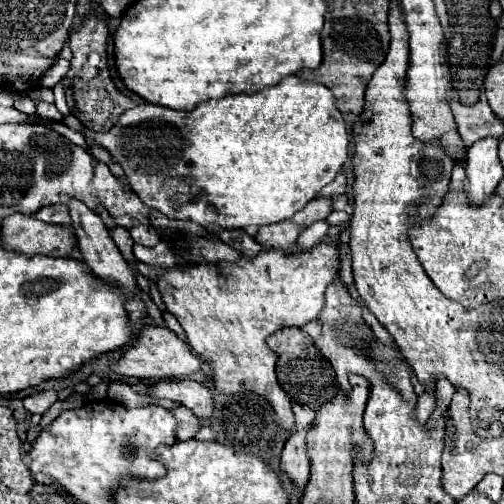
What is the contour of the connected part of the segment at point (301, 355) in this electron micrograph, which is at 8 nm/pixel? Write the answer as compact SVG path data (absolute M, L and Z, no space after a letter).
M286 327L276 331L268 337L268 345L274 353L278 353L278 383L286 391L286 395L302 405L308 405L310 409L318 411L326 401L332 401L338 393L336 375L328 361L324 361L308 333L304 333L300 327Z

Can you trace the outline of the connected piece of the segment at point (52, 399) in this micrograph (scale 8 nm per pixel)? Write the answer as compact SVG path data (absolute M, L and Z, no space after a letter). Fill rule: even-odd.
M38 391L38 393L32 393L32 395L28 395L26 399L24 399L24 407L26 407L26 411L30 411L30 413L46 413L50 407L52 407L52 403L56 403L58 401L58 395L56 395L56 391Z

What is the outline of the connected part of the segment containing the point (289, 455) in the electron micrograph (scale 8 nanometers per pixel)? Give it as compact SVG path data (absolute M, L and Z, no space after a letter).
M312 425L296 429L282 451L282 471L288 473L300 491L304 491L310 477L310 457L306 449L306 435L310 429Z

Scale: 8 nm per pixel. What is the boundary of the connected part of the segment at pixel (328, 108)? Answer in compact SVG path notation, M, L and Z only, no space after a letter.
M288 75L284 77L280 83L266 87L264 91L256 91L256 93L238 93L238 95L226 95L222 99L208 99L204 103L198 103L196 109L192 111L174 111L168 107L158 107L154 103L140 103L134 109L128 109L122 113L120 121L108 131L108 133L94 133L94 131L86 131L88 135L92 135L102 147L106 147L110 151L110 155L116 159L116 163L122 165L124 173L130 179L130 187L132 191L152 209L162 211L166 217L172 219L188 219L194 221L202 227L216 223L224 229L250 229L250 227L262 227L262 225L272 225L272 223L280 223L288 217L292 217L296 211L300 211L308 201L312 201L322 187L326 187L336 173L340 171L340 167L344 165L344 161L348 159L348 145L350 145L350 133L346 129L344 117L338 111L338 107L334 105L334 97L330 93L330 89L326 89L324 85L316 85L316 81L304 81L298 75Z

